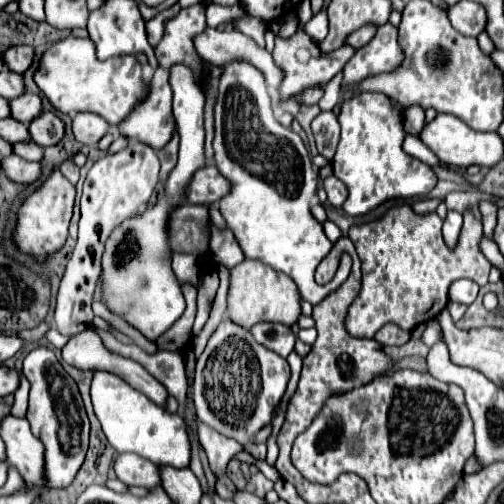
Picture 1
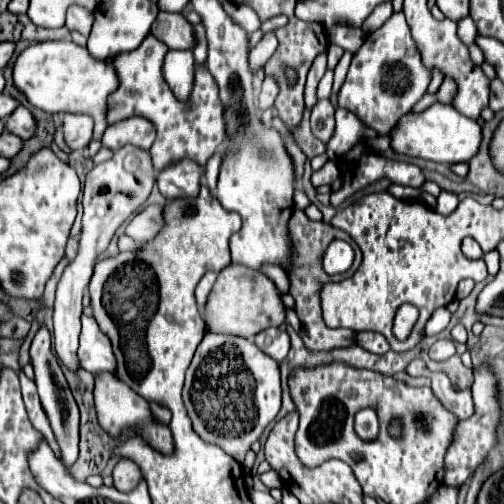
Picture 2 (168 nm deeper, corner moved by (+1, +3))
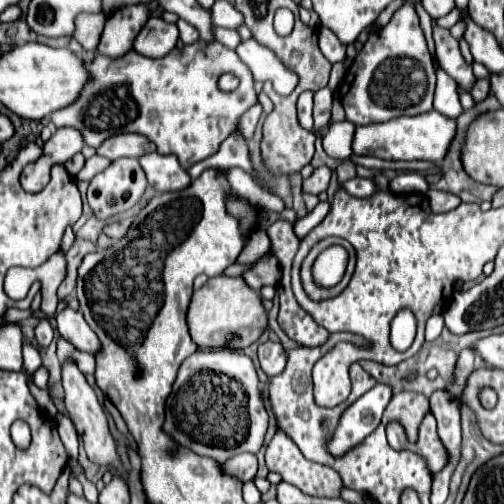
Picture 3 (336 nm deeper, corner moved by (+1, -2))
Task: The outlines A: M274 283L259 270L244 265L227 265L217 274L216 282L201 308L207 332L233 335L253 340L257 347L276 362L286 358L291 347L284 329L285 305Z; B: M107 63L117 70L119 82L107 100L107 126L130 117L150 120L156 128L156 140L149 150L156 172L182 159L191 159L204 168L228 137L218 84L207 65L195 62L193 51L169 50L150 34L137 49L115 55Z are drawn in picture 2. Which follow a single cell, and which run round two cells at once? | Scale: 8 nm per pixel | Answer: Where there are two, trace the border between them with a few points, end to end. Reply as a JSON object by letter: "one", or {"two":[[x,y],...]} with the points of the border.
{"A":{"two":[[283,327],[269,326],[261,330],[253,339]]},"B":{"two":[[169,50],[162,62],[162,74],[177,98],[185,100],[189,95],[195,62]]}}

